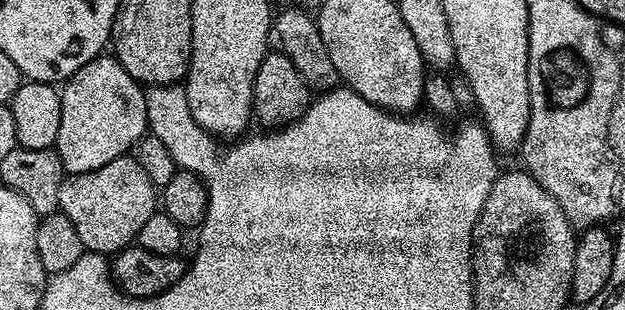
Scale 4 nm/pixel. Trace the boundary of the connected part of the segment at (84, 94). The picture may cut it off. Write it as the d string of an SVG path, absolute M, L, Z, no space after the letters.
M103 54L80 66L60 88L60 134L56 151L67 173L100 170L112 158L120 158L148 132L146 122L146 93L143 85L120 66L113 55Z

